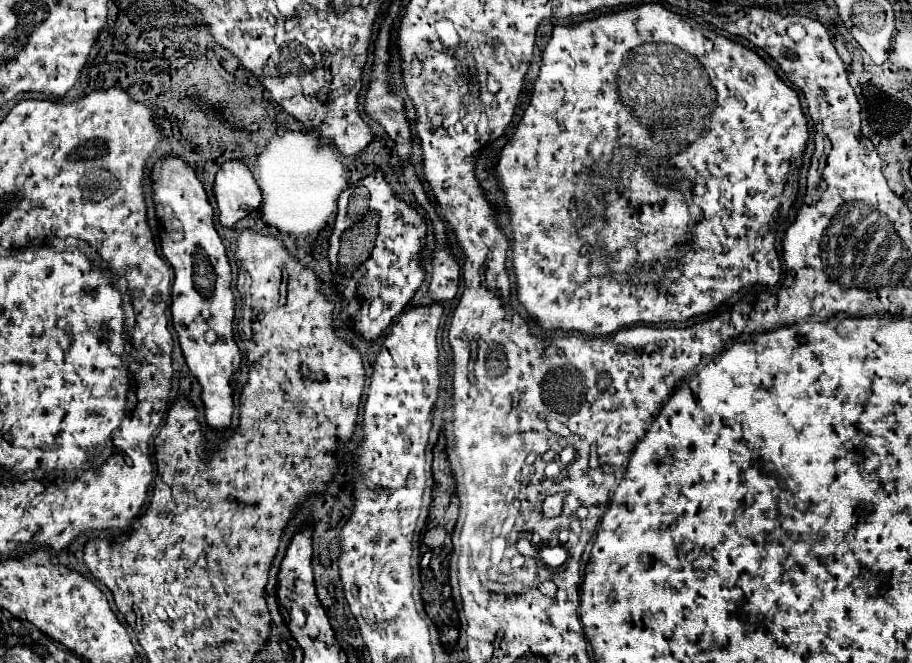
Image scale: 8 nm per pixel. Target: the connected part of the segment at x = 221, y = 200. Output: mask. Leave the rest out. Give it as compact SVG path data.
M227 160L221 164L213 194L219 208L219 222L227 228L261 204L261 190L251 170L241 160Z

